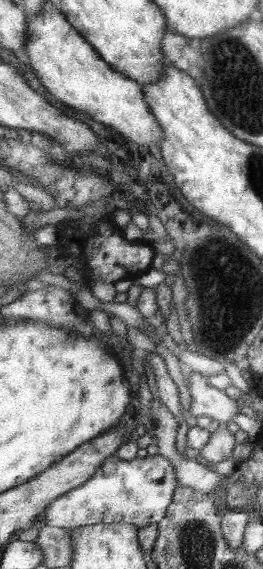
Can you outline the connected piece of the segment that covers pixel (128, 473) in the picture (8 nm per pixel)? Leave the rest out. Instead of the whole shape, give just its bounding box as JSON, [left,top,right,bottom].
[45,453,178,529]

